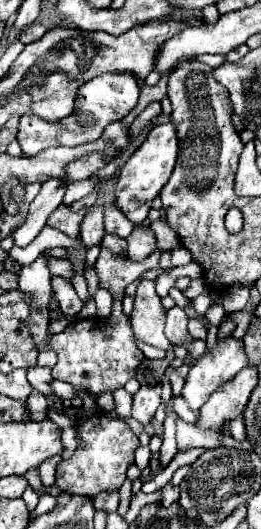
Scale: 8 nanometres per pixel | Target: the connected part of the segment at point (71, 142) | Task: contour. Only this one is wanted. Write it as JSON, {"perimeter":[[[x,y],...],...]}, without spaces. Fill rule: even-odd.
{"perimeter":[[[130,72],[124,74],[100,74],[78,90],[76,108],[68,118],[60,122],[46,122],[40,116],[22,116],[18,126],[18,142],[22,146],[24,156],[36,156],[38,152],[52,146],[78,146],[86,142],[94,142],[102,136],[106,124],[114,120],[122,120],[136,104],[138,104],[140,88],[136,78]]]}

